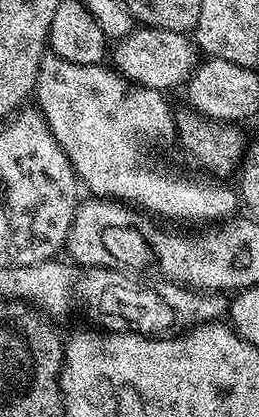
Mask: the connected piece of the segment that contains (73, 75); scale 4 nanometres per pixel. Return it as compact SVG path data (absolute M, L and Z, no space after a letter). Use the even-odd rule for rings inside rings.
M47 52L36 76L33 97L38 98L37 109L45 116L52 136L74 165L74 172L81 185L85 189L87 186L93 197L125 202L127 206L137 208L155 219L167 218L170 222L222 224L239 213L240 198L231 187L230 191L226 184L210 176L177 174L156 162L154 149L166 146L170 141L173 143L176 138L176 116L170 112L170 102L166 99L169 97L163 91L136 86L109 65L72 64Z

